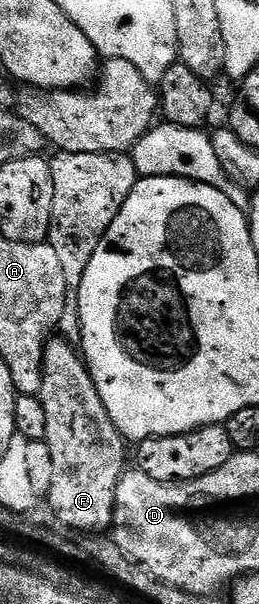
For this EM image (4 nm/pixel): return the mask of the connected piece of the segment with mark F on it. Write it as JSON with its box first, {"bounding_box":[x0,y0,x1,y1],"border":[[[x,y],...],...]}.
{"bounding_box":[36,336,128,532],"border":[[[61,336],[46,341],[40,392],[36,395],[48,423],[46,444],[52,456],[50,510],[74,530],[106,532],[114,525],[116,488],[128,462],[128,450],[108,416],[79,351]]]}

